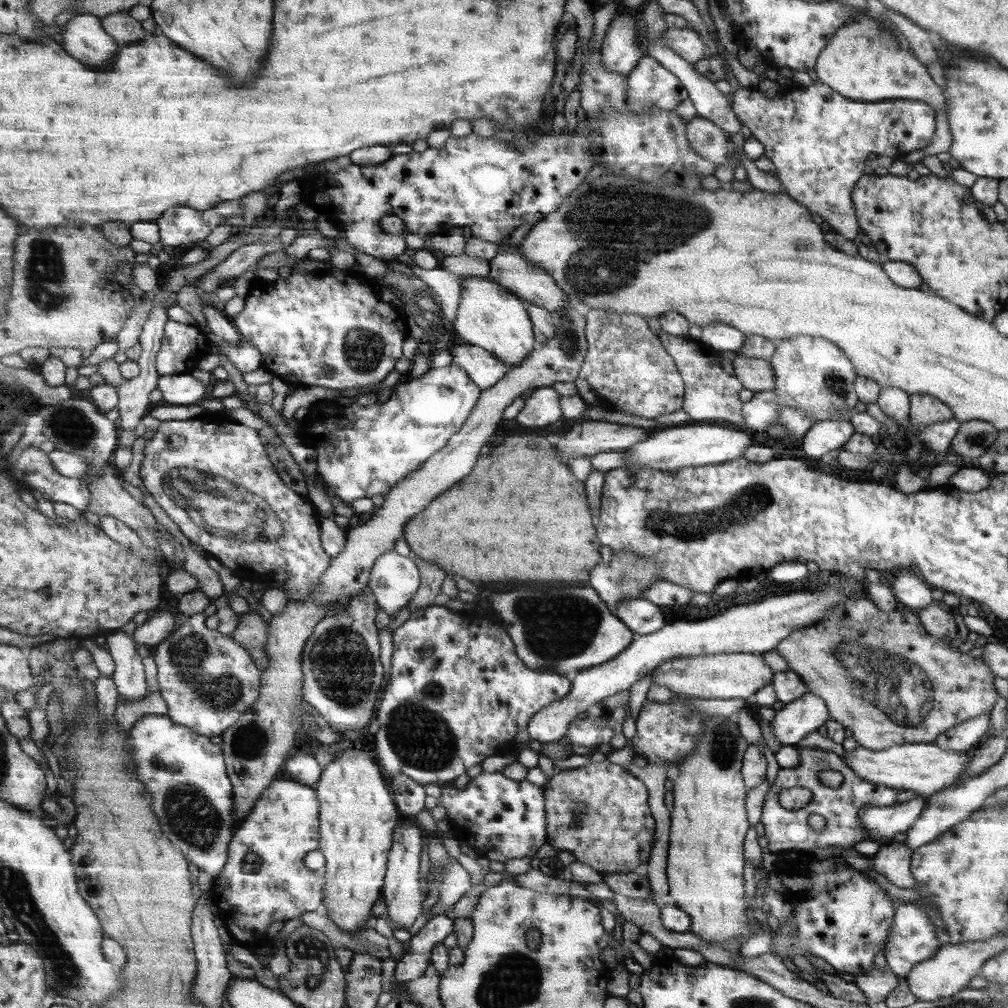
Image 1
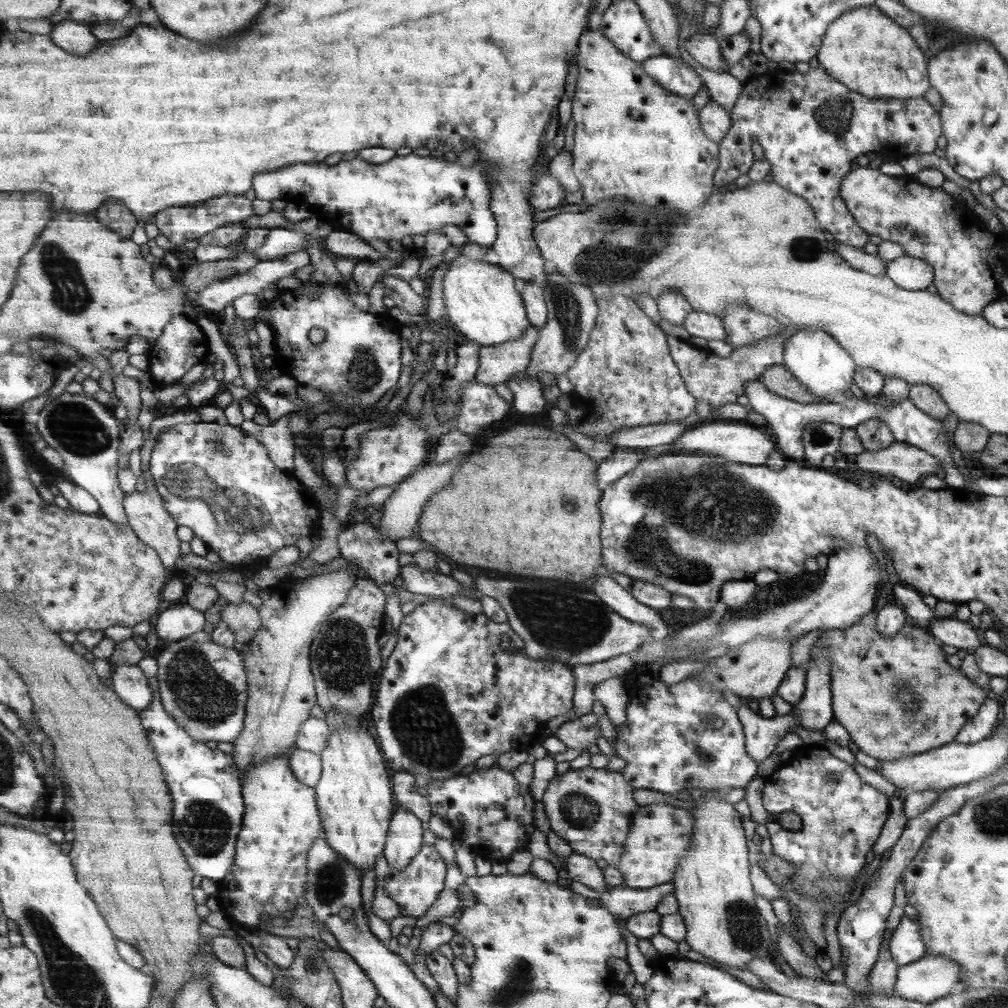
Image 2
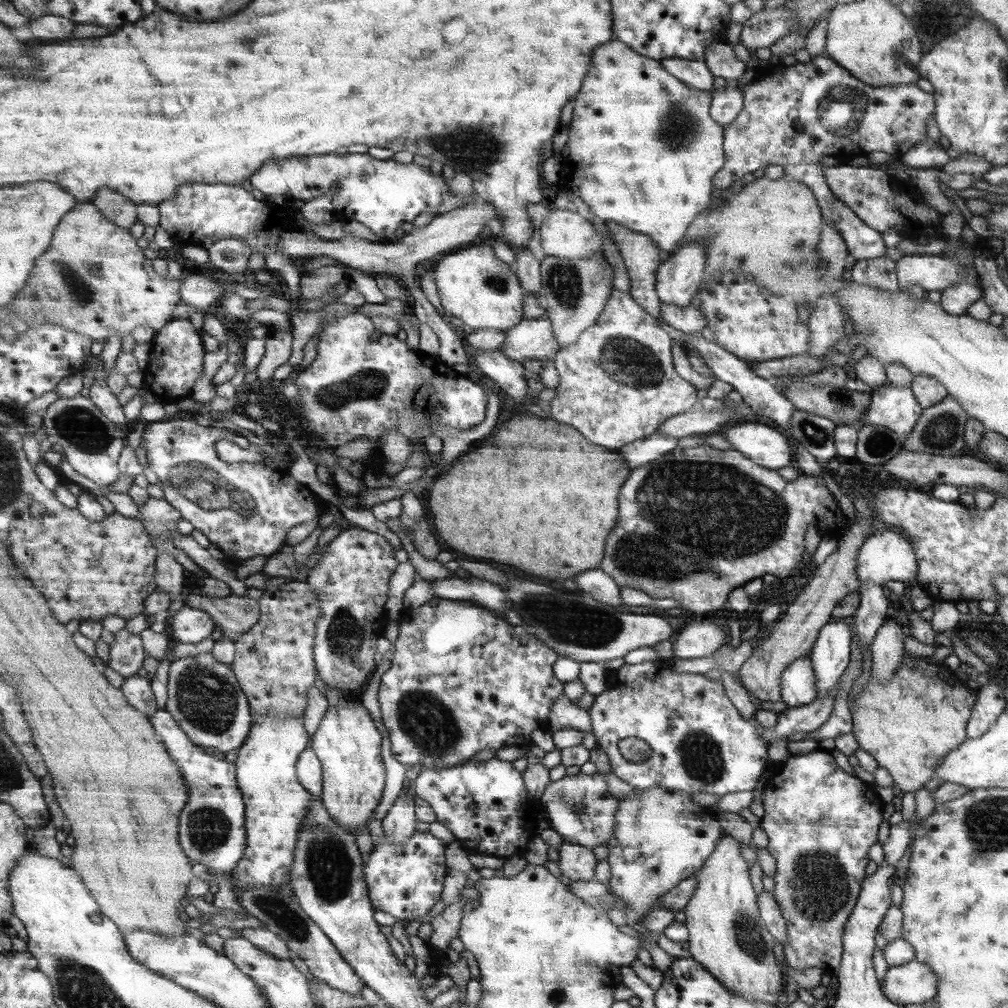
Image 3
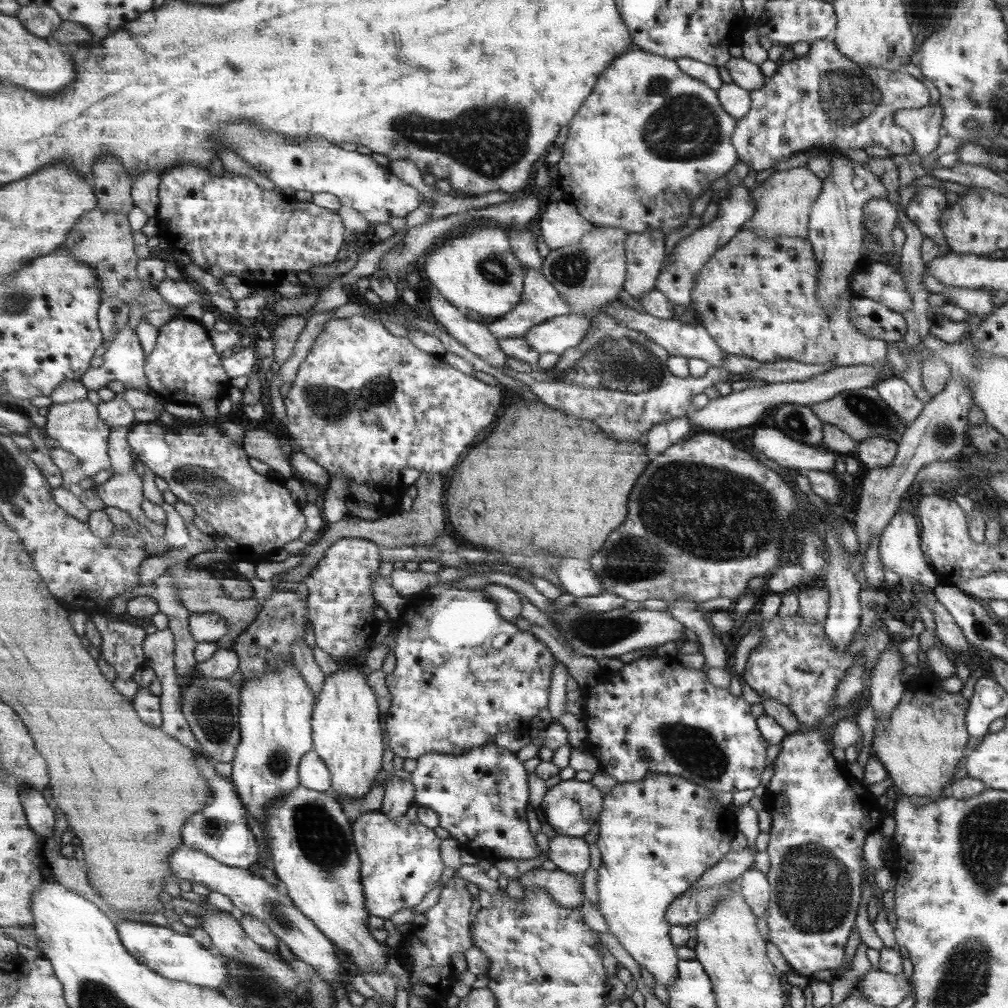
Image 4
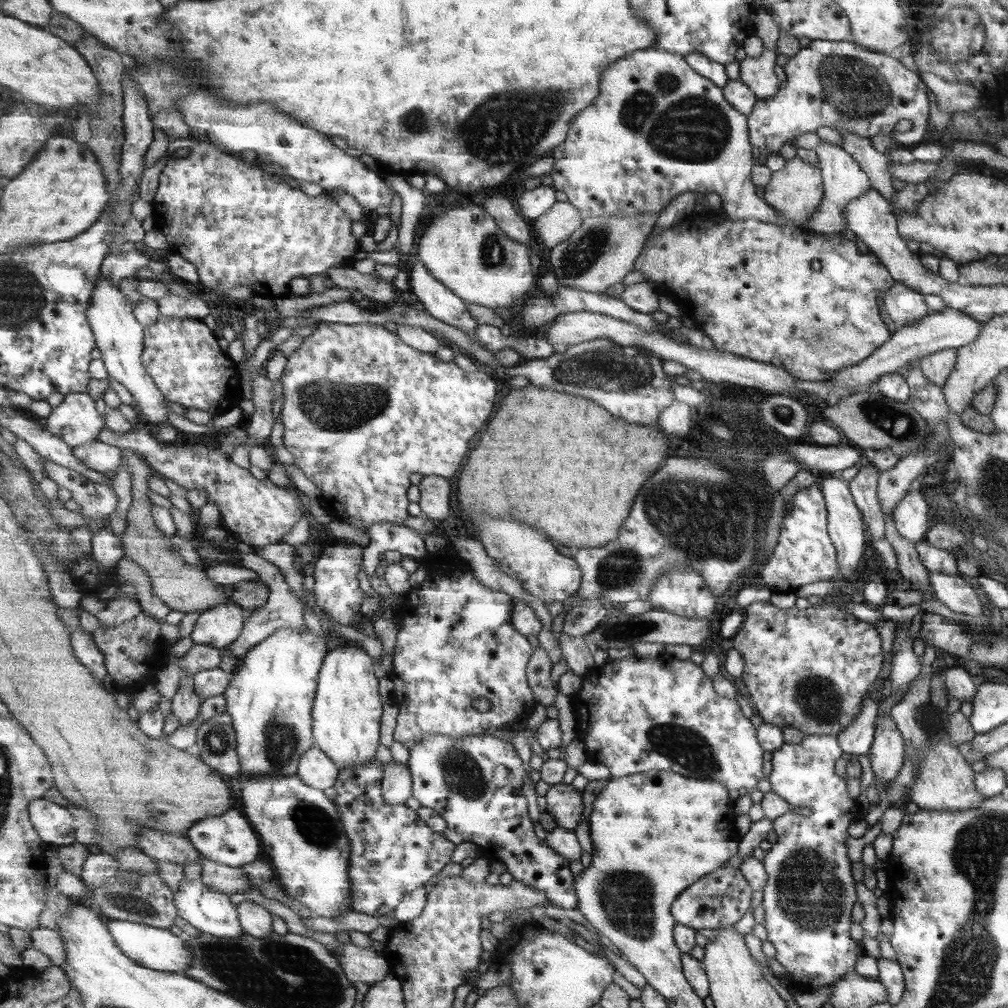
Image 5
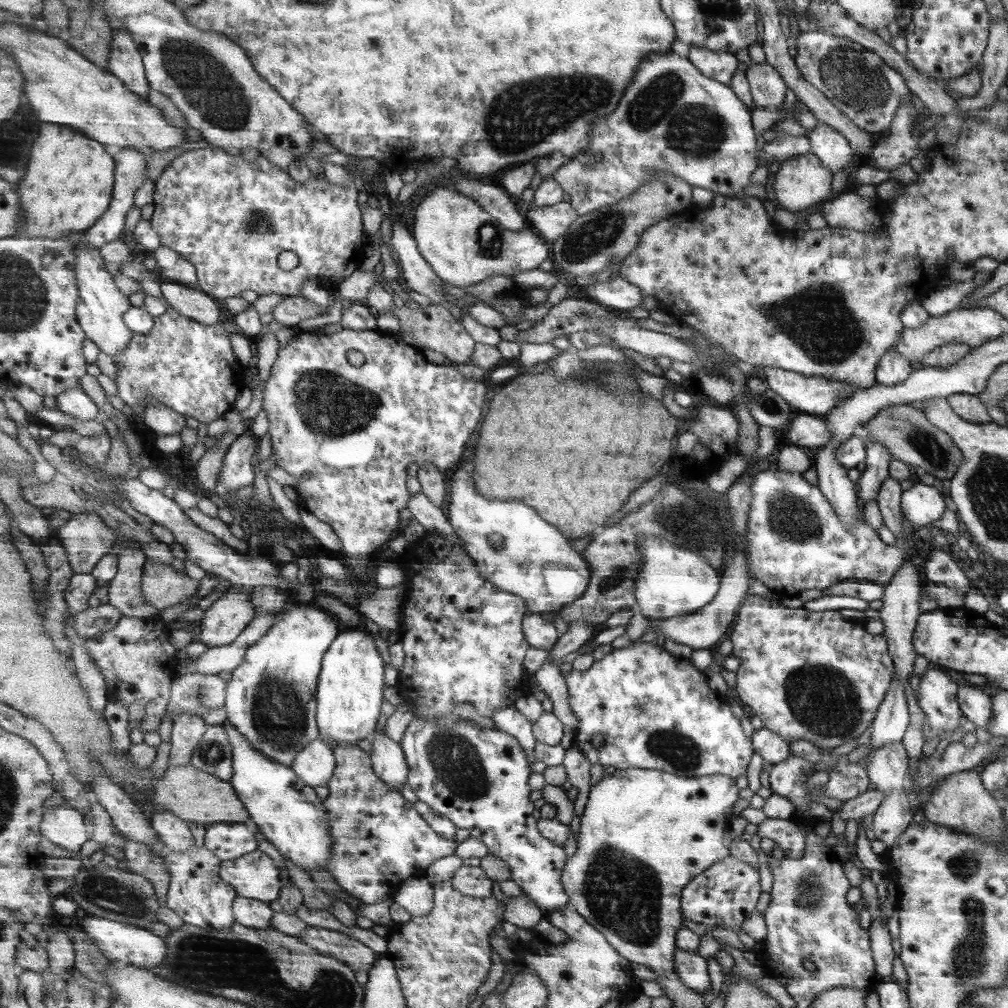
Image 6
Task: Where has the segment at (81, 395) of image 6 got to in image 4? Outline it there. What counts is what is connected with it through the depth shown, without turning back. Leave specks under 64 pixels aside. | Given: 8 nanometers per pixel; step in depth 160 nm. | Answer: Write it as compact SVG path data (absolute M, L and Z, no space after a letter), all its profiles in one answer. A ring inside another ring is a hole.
M88 399L67 404L52 403L46 418L45 430L48 437L57 441L58 446L68 450L80 460L80 465L75 470L63 474L60 487L77 491L79 480L85 480L87 476L95 476L103 470L108 470L112 474L116 472L109 454L112 428L100 417L98 404L93 404Z

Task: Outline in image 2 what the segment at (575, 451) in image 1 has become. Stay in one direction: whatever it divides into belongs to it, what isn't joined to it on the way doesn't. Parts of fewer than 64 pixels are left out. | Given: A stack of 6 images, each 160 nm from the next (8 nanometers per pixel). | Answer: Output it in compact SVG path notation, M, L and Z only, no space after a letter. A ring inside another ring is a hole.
M678 421L651 424L631 430L621 430L611 438L611 444L615 448L651 448L659 444L675 442L688 427Z

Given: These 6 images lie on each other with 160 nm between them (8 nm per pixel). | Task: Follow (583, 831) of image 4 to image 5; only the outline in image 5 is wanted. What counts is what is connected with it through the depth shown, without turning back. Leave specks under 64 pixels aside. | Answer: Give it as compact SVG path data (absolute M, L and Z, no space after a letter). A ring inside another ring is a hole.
M560 783L550 786L545 797L548 803L545 812L555 817L558 826L577 831L585 812L582 792L571 785Z

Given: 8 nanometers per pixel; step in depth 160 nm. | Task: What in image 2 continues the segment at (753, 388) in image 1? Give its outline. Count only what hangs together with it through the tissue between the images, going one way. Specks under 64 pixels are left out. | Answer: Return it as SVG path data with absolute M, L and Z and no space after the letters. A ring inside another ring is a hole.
M782 365L765 368L761 374L757 375L756 380L763 385L763 388L766 388L775 396L801 404L821 402L814 394L806 390Z

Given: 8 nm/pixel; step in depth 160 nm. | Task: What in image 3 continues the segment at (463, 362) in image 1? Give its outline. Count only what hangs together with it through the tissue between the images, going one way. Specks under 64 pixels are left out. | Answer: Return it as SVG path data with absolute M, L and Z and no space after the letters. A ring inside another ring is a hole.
M523 320L515 329L507 332L507 338L498 348L505 357L523 365L527 360L553 361L561 348L555 339L555 327L551 320Z

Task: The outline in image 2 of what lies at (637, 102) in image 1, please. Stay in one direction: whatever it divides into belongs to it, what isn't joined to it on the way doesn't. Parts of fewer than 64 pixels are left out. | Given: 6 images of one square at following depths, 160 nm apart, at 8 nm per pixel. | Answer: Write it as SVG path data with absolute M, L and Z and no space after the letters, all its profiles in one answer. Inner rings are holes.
M662 54L642 62L642 67L651 78L659 81L663 89L685 100L693 99L703 85L703 81L691 66Z

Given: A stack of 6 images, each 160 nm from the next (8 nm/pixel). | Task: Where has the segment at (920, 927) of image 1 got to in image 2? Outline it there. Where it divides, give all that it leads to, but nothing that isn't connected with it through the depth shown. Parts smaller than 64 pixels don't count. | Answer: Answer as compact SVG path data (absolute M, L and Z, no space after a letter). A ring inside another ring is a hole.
M905 915L899 920L887 943L891 958L898 966L914 963L927 951L919 924L909 920Z

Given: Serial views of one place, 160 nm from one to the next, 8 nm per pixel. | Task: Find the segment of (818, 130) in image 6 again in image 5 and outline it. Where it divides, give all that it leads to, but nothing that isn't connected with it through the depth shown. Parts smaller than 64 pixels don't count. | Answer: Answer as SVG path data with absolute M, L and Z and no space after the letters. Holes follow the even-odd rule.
M820 141L814 151L818 155L816 167L821 170L822 175L822 199L818 202L818 206L814 208L810 218L803 224L803 227L810 233L814 233L814 236L818 236L818 238L833 240L843 236L843 230L846 229L846 218L844 217L846 206L852 200L866 194L871 188L868 176L841 147Z

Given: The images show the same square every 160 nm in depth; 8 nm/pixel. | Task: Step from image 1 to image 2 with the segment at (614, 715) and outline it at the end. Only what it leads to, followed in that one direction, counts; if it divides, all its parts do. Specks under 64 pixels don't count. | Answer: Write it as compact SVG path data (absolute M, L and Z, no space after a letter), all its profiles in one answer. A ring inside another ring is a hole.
M595 713L581 715L580 719L567 721L556 732L556 737L560 738L569 748L575 750L585 750L593 744L598 744L601 736L599 728L599 716Z

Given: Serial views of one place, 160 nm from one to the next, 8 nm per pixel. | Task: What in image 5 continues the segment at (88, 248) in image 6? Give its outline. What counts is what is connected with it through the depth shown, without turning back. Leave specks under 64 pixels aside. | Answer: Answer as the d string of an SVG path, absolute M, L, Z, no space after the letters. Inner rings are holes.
M101 275L98 286L95 287L93 302L89 311L87 311L87 316L89 316L89 324L95 332L97 349L102 354L101 359L106 366L108 378L118 380L125 388L128 388L138 400L135 409L143 413L148 418L149 423L158 427L167 420L169 412L167 407L168 399L165 398L162 390L151 378L145 364L143 364L143 352L146 348L145 327L137 322L135 312L133 312L134 307L118 287L115 287L114 284L111 284Z

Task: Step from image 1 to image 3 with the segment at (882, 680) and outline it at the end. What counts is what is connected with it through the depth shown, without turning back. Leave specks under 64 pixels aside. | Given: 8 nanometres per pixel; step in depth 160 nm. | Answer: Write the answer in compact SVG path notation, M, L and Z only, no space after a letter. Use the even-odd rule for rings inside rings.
M904 650L899 666L884 683L878 683L871 677L870 671L866 684L848 702L848 709L857 746L867 752L879 767L887 770L893 785L900 791L911 792L931 780L935 765L942 756L954 751L966 739L966 724L976 702L976 692L969 689L965 680L959 679L954 671L928 657L914 656Z

